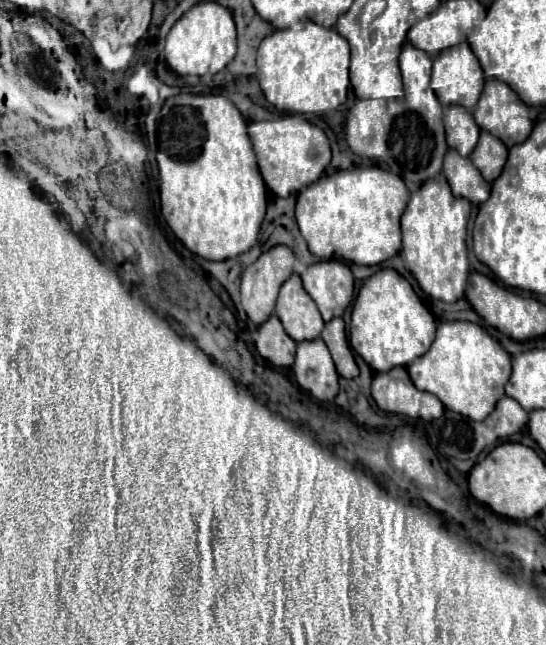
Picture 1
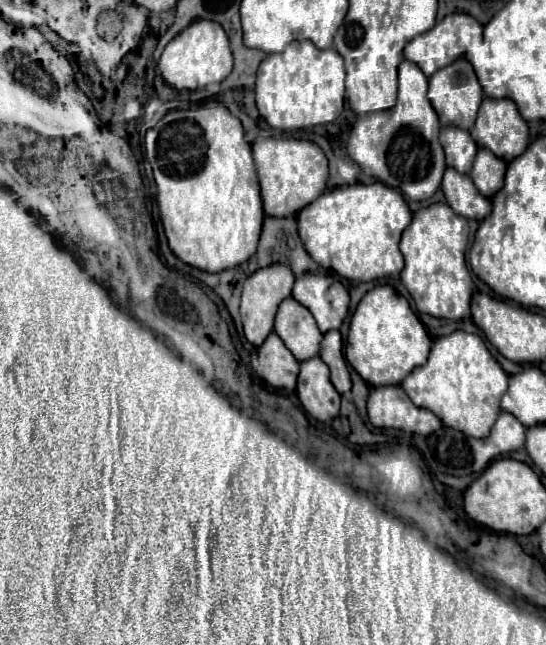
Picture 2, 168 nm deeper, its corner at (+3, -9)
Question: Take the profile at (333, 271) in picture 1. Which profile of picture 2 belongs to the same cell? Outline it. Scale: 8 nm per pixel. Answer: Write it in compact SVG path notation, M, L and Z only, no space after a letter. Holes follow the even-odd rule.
M301 275L291 295L311 311L321 333L339 329L349 311L349 293L343 283L331 275Z

